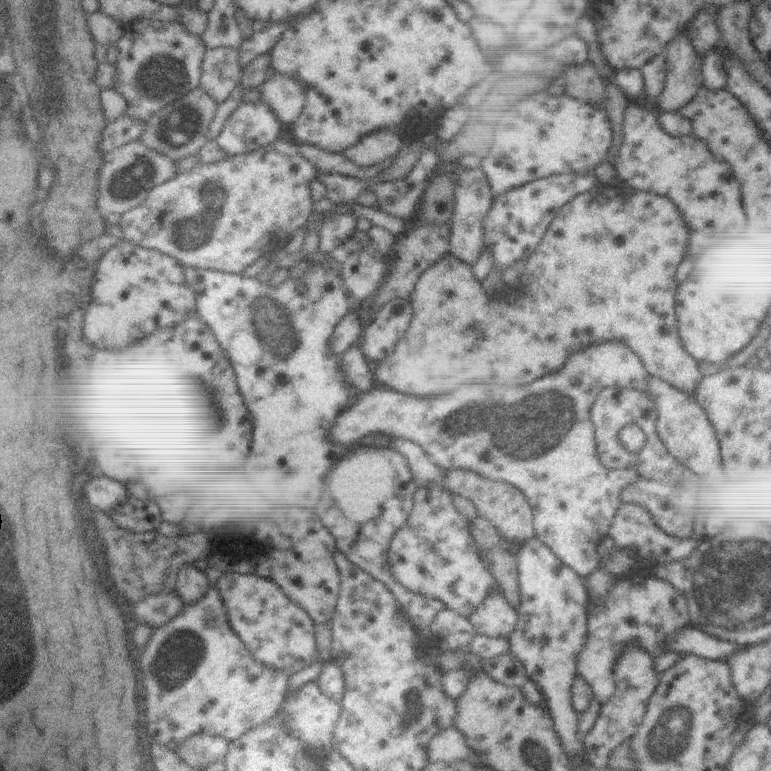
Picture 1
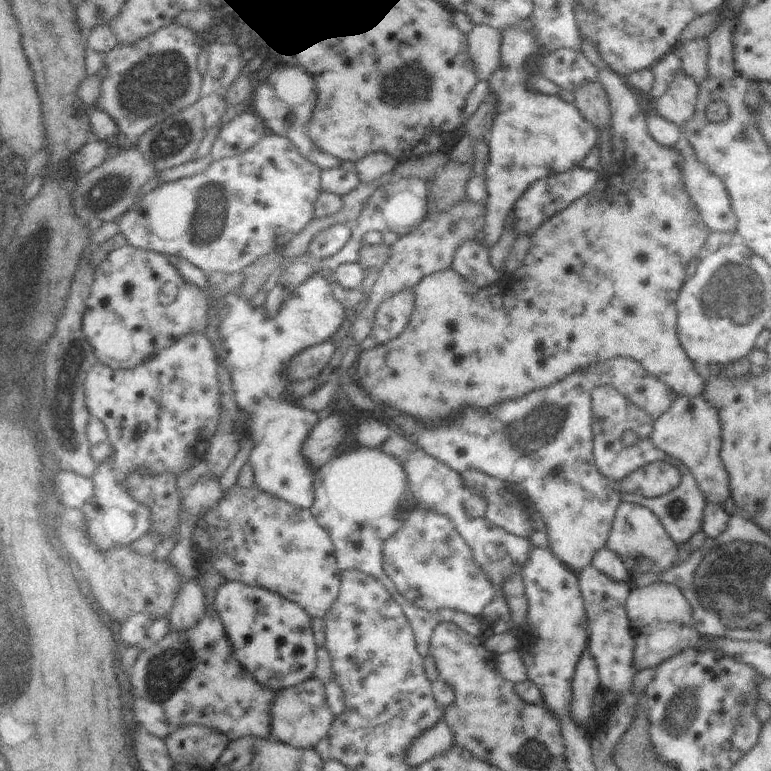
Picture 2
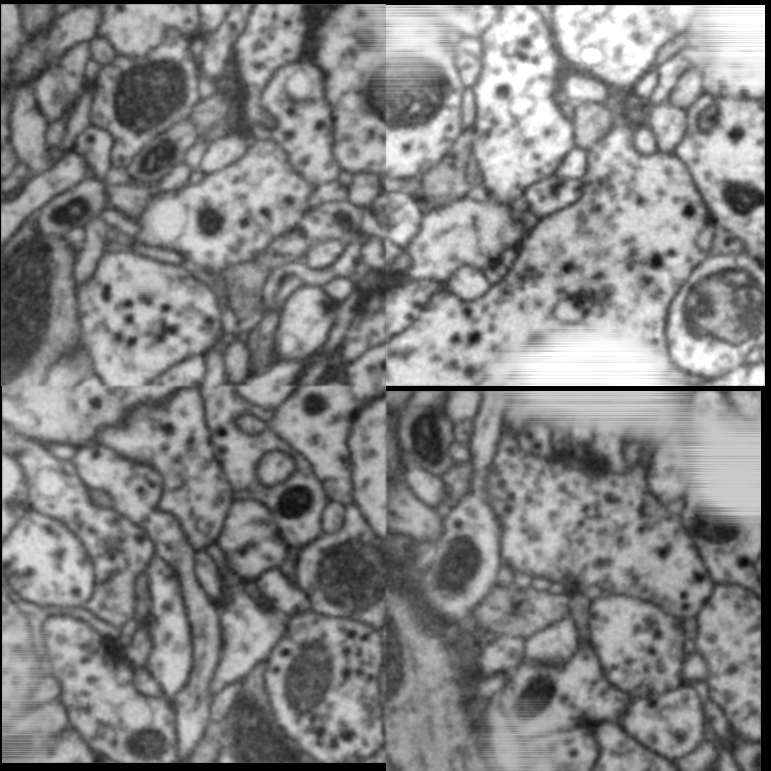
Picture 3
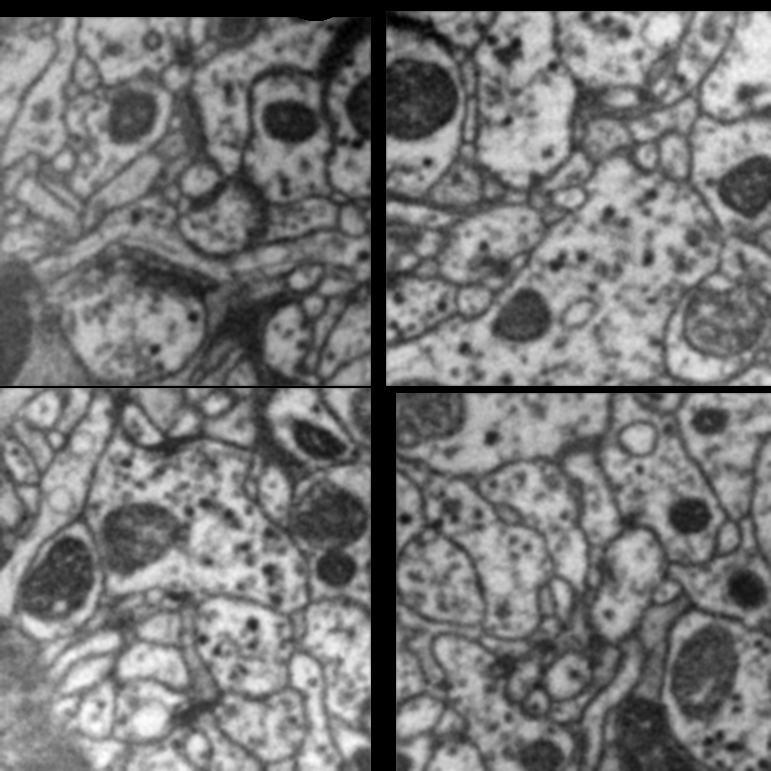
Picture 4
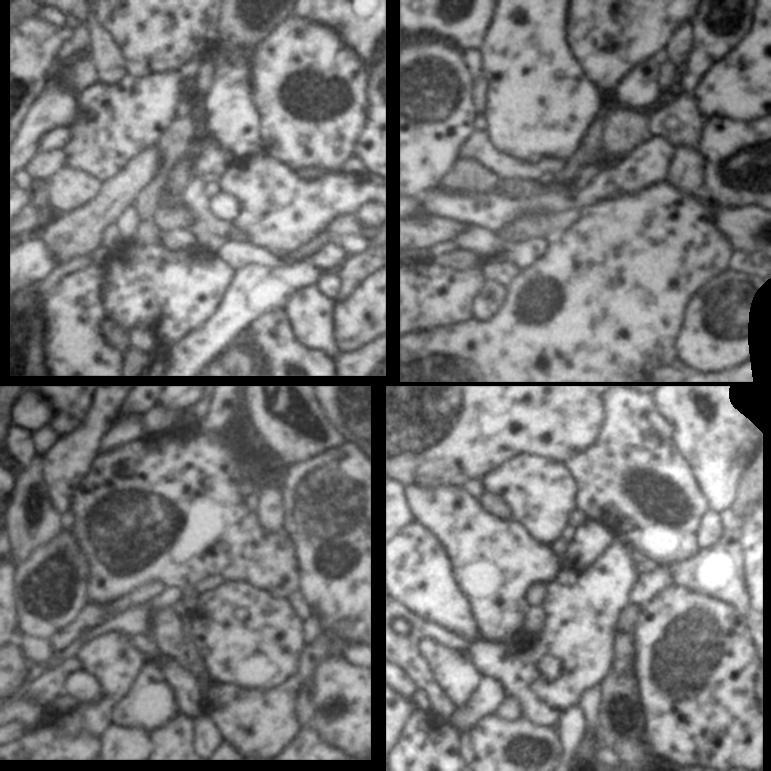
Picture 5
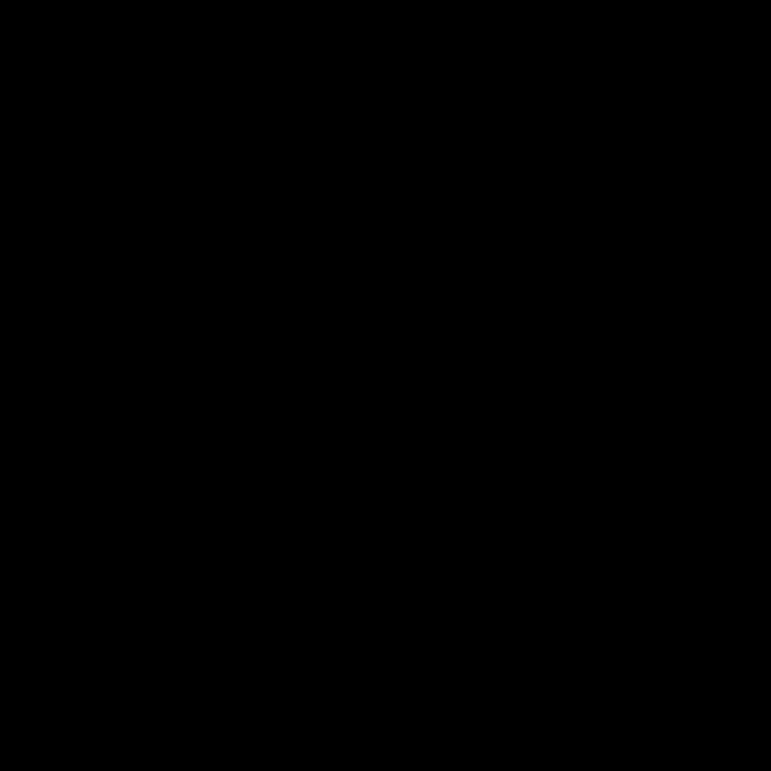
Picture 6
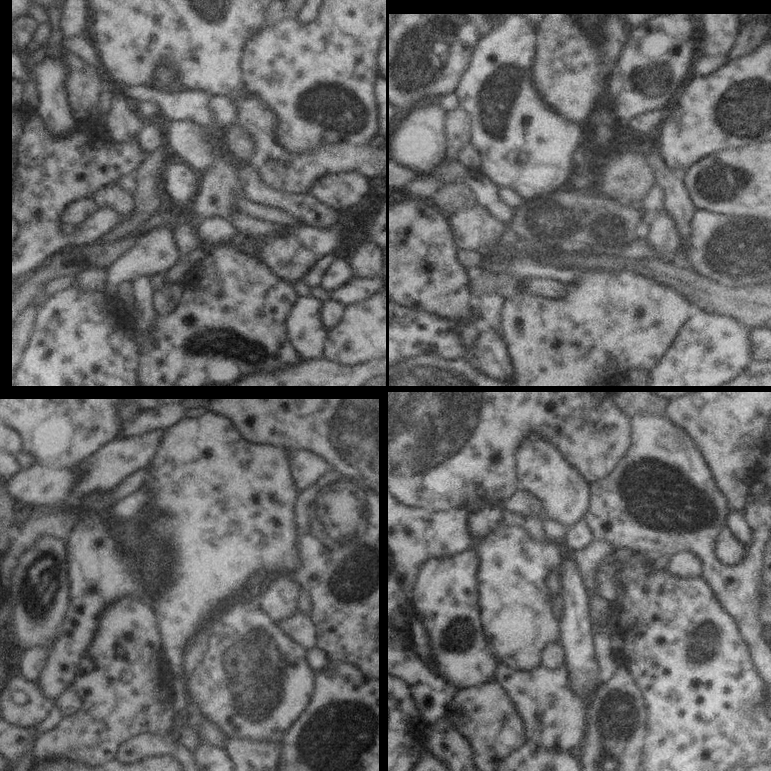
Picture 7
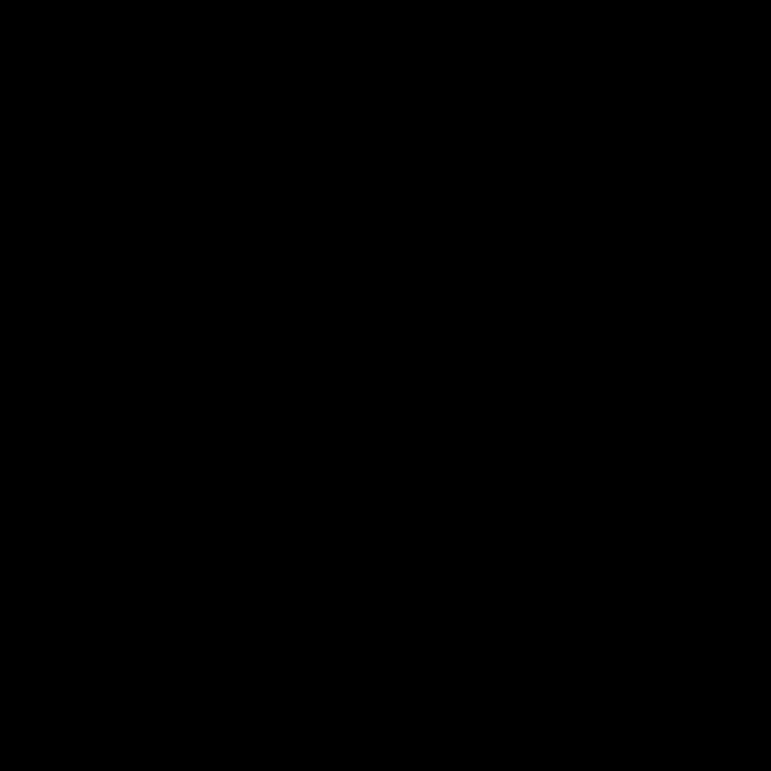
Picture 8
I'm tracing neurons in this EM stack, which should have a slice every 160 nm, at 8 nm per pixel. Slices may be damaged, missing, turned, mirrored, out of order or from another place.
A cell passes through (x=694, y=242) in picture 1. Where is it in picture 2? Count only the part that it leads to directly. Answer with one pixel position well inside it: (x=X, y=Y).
(x=707, y=191)

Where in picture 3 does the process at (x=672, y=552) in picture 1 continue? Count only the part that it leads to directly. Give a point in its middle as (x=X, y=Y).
(x=253, y=544)

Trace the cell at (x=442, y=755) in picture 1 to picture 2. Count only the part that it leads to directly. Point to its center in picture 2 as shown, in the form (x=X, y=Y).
(x=436, y=741)

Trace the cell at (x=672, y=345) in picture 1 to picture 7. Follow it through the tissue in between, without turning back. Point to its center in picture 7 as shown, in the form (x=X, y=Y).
(x=438, y=431)

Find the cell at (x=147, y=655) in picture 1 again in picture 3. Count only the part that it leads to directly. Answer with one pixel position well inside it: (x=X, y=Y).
(x=539, y=700)

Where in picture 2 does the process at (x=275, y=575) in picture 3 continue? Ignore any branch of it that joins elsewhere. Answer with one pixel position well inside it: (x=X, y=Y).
(x=662, y=603)

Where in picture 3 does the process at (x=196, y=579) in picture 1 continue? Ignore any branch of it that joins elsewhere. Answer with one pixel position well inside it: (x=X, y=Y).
(x=556, y=646)

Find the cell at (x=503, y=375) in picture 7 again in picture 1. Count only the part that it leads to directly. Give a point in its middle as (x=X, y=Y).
(x=474, y=198)

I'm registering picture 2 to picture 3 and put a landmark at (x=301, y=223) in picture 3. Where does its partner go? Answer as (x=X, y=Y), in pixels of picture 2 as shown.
(x=301, y=220)

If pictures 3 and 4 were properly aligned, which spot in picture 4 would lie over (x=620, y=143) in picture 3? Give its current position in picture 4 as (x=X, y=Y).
(x=625, y=148)

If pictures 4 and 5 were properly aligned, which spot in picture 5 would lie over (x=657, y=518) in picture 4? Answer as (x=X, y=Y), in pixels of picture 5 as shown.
(x=638, y=510)

